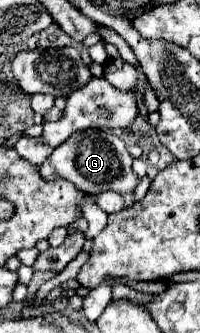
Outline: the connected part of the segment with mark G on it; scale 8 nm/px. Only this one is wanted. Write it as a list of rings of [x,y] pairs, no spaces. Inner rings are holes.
[[[83,130],[79,134],[73,134],[67,142],[63,142],[63,146],[57,146],[53,154],[39,166],[39,172],[47,180],[71,180],[75,188],[79,188],[83,194],[97,196],[105,190],[127,194],[133,192],[135,186],[141,182],[141,178],[133,172],[131,164],[133,158],[119,136],[105,130]]]

